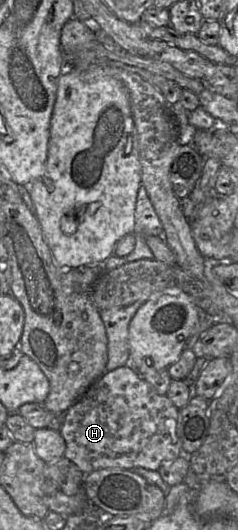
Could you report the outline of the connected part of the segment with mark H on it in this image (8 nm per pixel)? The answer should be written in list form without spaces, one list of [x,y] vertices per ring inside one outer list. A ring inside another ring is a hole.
[[[125,365],[111,371],[105,371],[105,373],[91,385],[85,394],[66,411],[65,421],[60,430],[66,443],[64,456],[76,464],[85,475],[92,471],[105,468],[131,469],[134,467],[143,467],[148,470],[156,471],[162,464],[176,459],[183,453],[182,443],[177,435],[178,416],[179,409],[172,401],[166,395],[159,395],[154,388],[136,372],[132,365]]]

